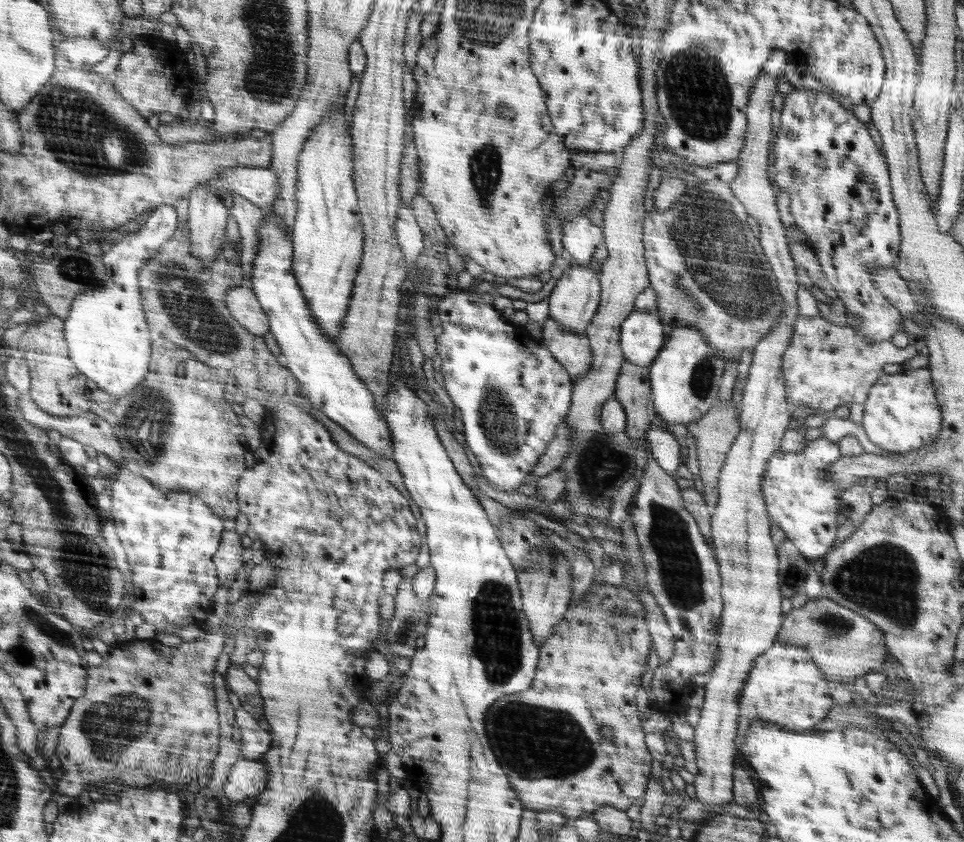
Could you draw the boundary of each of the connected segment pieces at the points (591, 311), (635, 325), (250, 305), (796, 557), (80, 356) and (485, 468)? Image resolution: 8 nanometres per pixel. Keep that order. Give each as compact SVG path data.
M576 262L572 266L563 266L561 279L548 296L549 319L556 320L564 328L573 330L575 333L584 333L586 327L597 315L601 305L601 280L589 264L581 265Z
M633 311L621 326L621 348L625 360L649 367L665 343L662 325L657 312Z
M239 286L233 288L226 298L226 304L234 317L239 320L246 329L256 336L266 336L269 332L269 317L261 308L257 295L252 288Z
M788 539L778 545L778 556L780 556L780 592L784 598L790 599L803 588L808 569L807 559Z
M164 205L156 209L145 220L136 234L122 236L122 240L126 240L126 258L124 254L110 252L112 266L116 266L118 272L108 272L106 284L100 290L78 295L70 317L65 320L66 338L77 367L96 382L100 389L114 395L118 400L134 392L151 373L155 336L152 340L138 274L146 261L159 253L163 245L176 236L181 224L174 205Z
M458 289L442 297L439 303L435 303L435 312L440 315L438 318L442 321L441 325L443 328L442 334L437 337L436 350L442 359L441 373L444 376L443 388L448 393L448 396L450 396L455 408L460 410L460 416L462 416L464 432L462 436L460 436L461 441L463 441L476 456L484 476L498 486L500 490L498 492L514 494L518 493L517 489L520 484L528 480L530 471L540 462L540 458L545 454L546 448L549 448L549 444L554 440L557 434L557 428L568 418L569 408L572 406L573 381L567 373L566 368L555 359L555 356L552 356L552 353L542 341L537 341L532 338L524 326L516 326L510 322L510 320L503 318L501 314L493 308L493 304L486 304L480 294L481 293L475 289L467 291Z

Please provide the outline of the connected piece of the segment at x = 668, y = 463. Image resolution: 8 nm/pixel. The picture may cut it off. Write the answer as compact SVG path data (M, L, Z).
M652 425L644 436L650 443L650 453L664 472L672 474L680 466L680 449L676 438L668 430Z

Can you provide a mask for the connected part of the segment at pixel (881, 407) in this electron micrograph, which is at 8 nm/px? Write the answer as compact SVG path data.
M926 367L896 374L883 374L864 402L863 427L873 444L896 454L918 451L939 438L943 412Z

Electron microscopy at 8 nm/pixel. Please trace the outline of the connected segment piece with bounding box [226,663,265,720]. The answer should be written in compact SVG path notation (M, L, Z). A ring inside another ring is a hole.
M232 664L229 675L226 677L229 691L238 694L241 708L254 719L260 720L265 715L265 704L258 689L258 684L250 678L243 667Z

